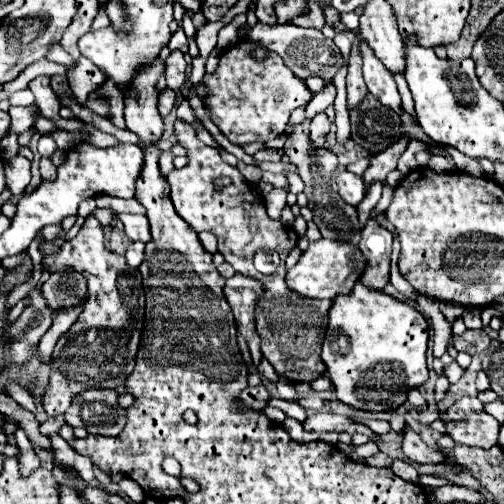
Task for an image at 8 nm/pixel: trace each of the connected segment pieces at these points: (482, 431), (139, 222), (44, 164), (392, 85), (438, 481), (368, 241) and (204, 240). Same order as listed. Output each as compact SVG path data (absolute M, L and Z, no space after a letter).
M461 397L453 408L442 413L442 420L454 442L480 448L492 448L498 442L500 424L482 410L478 398Z
M118 214L118 218L124 224L124 232L126 232L128 238L140 240L140 242L148 242L152 238L146 216L138 216L138 214Z
M49 158L40 160L40 173L43 179L54 180L56 178L57 168Z
M360 44L360 52L364 56L364 80L368 84L368 92L376 100L380 100L380 104L400 114L402 102L400 102L400 94L398 94L394 76L388 76L388 72L384 72L384 64L380 64L380 60L376 60L372 52L368 52L366 44Z
M422 474L422 476L418 476L418 482L422 486L434 486L434 488L444 486L444 484L452 484L450 480L446 480L444 476L438 476L438 474Z
M368 220L362 230L360 250L364 252L368 264L360 282L370 290L384 290L390 280L390 252L392 252L392 234L378 226L376 220Z
M204 231L199 233L198 237L200 238L200 242L205 250L212 254L218 252L217 238L214 234Z

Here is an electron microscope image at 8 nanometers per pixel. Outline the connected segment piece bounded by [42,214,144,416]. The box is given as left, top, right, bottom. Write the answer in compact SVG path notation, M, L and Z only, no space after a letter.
M90 214L80 232L64 242L56 254L48 254L42 258L42 268L48 272L58 272L60 268L74 268L76 272L86 276L86 282L90 284L88 290L88 302L84 306L84 312L80 314L80 320L64 334L54 346L52 352L52 368L50 368L50 380L42 394L42 408L48 416L64 414L68 406L72 404L72 396L84 388L118 388L124 384L124 380L132 374L134 368L134 354L140 342L142 326L144 326L144 288L140 282L138 268L128 268L126 258L112 254L104 248L104 230L102 224Z

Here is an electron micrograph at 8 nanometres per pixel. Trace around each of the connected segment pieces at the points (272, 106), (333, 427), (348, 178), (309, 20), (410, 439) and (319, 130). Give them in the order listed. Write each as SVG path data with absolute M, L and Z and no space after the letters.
M244 42L224 50L216 72L202 78L202 84L206 86L204 104L210 110L212 122L232 144L238 146L266 142L284 134L292 110L306 106L312 100L306 82L290 72L278 54L270 54L264 62L256 62L248 56L248 50L252 50L252 46Z
M328 412L310 414L306 418L306 422L304 422L304 430L306 432L316 432L316 434L322 434L322 432L338 432L338 434L348 432L350 436L366 434L370 440L374 440L374 436L376 436L368 426L364 426L364 424L360 424L360 422L356 422L356 420L348 418L348 416L328 414Z
M340 172L336 176L336 184L338 184L338 194L352 206L358 206L364 198L364 182L360 180L360 176L352 174L352 172Z
M311 1L309 4L310 11L307 17L294 17L290 23L304 28L316 28L321 30L325 22L323 12L314 1Z
M406 426L406 434L404 434L404 446L402 446L404 454L412 460L412 462L418 462L418 464L440 464L440 462L446 462L446 456L430 446L426 446L420 436L410 430Z
M316 114L314 120L310 122L310 140L312 144L318 148L318 146L324 146L324 140L326 140L326 134L330 132L330 122L326 118L326 114Z

